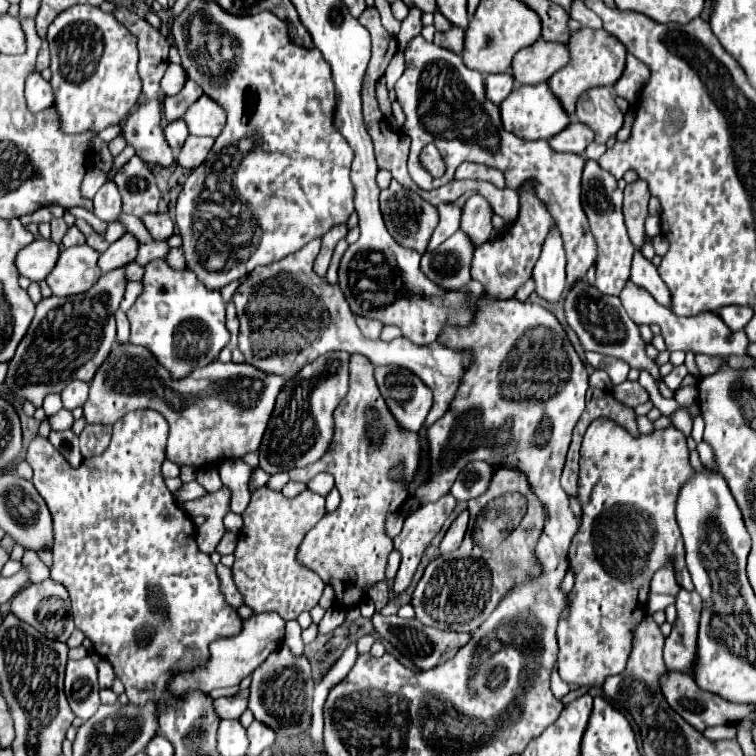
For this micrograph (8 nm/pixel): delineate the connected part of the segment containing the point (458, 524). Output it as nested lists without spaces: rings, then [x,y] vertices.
[[[464,510],[462,514],[458,514],[458,518],[448,528],[448,532],[446,532],[446,536],[444,536],[442,544],[440,544],[440,552],[442,554],[448,554],[448,552],[456,550],[462,544],[462,538],[466,534],[466,528],[468,528],[468,512]]]

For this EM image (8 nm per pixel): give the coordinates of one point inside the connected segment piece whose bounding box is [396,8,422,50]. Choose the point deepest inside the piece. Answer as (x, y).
(411, 27)

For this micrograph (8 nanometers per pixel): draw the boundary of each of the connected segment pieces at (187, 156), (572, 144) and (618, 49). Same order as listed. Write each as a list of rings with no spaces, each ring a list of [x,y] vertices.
[[[188,136],[184,146],[180,148],[178,158],[176,158],[178,164],[182,168],[194,170],[196,166],[200,166],[200,162],[204,162],[204,158],[208,156],[212,144],[214,144],[212,138],[192,138],[192,136]]]
[[[570,122],[568,128],[564,128],[560,134],[556,134],[554,138],[550,138],[550,146],[556,152],[576,152],[576,154],[584,154],[586,146],[592,142],[592,130],[588,130],[588,126],[584,126],[582,122]]]
[[[580,28],[570,34],[568,52],[570,52],[568,66],[552,74],[552,78],[548,78],[546,84],[550,86],[554,96],[560,100],[566,114],[572,118],[576,110],[576,98],[580,96],[580,92],[590,90],[592,86],[612,86],[622,76],[626,50],[624,50],[624,44],[618,38],[612,38],[612,34],[608,34],[606,30]]]

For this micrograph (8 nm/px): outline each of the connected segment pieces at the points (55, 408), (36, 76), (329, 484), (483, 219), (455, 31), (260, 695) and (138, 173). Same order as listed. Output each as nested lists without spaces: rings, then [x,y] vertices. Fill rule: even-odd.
[[[49,394],[43,401],[42,407],[46,415],[51,416],[56,414],[63,408],[60,394]]]
[[[36,70],[26,80],[26,102],[28,102],[30,112],[42,112],[54,104],[50,82],[46,82]]]
[[[326,472],[316,474],[316,476],[308,482],[308,488],[312,488],[314,492],[318,492],[320,496],[326,496],[326,494],[334,488],[334,478],[332,478],[330,474],[326,474]]]
[[[474,194],[466,200],[462,208],[462,230],[468,230],[472,242],[480,246],[490,238],[492,216],[494,216],[494,210],[488,204],[488,200]]]
[[[456,26],[456,28],[450,28],[448,32],[436,32],[434,34],[434,44],[460,54],[462,46],[464,46],[464,30]]]
[[[280,646],[252,672],[248,710],[254,714],[254,720],[266,724],[276,734],[298,738],[312,722],[312,692],[314,680],[306,654],[294,656],[288,646]]]
[[[138,156],[130,158],[114,174],[114,182],[122,196],[122,212],[136,218],[158,212],[160,190],[156,186],[156,178]]]

